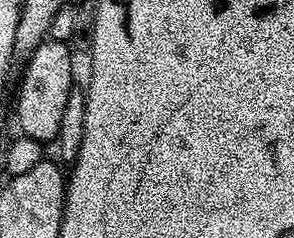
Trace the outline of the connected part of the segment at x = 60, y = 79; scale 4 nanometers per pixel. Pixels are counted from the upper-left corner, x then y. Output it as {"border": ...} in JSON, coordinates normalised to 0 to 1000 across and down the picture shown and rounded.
{"border":[[[150,164],[82,256],[85,307],[58,370],[58,521],[75,559],[143,597],[190,592],[228,412],[255,366],[248,336],[248,218],[218,168]]]}

